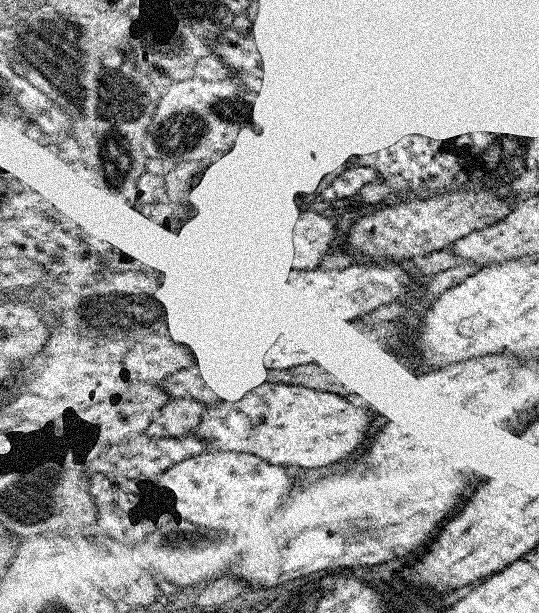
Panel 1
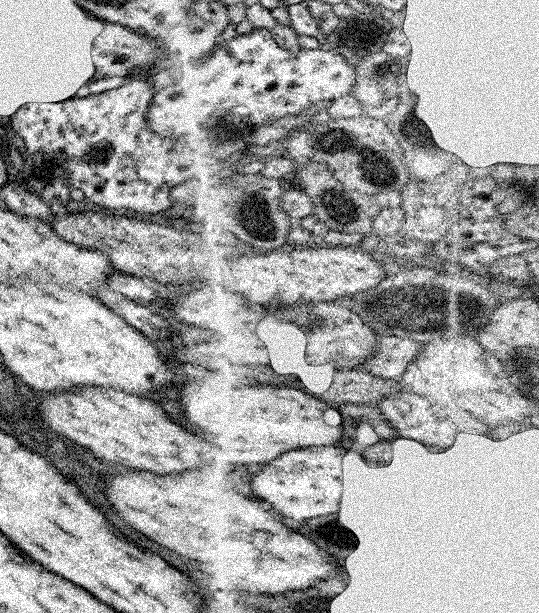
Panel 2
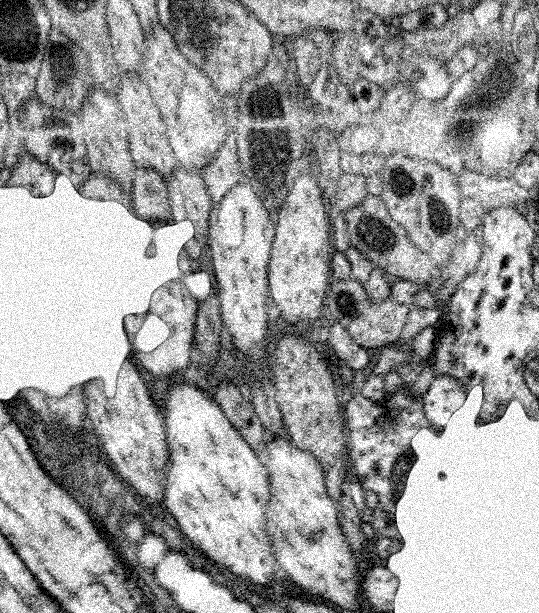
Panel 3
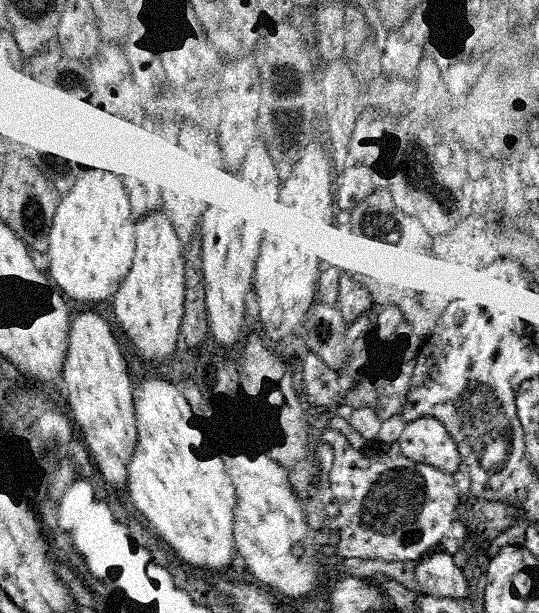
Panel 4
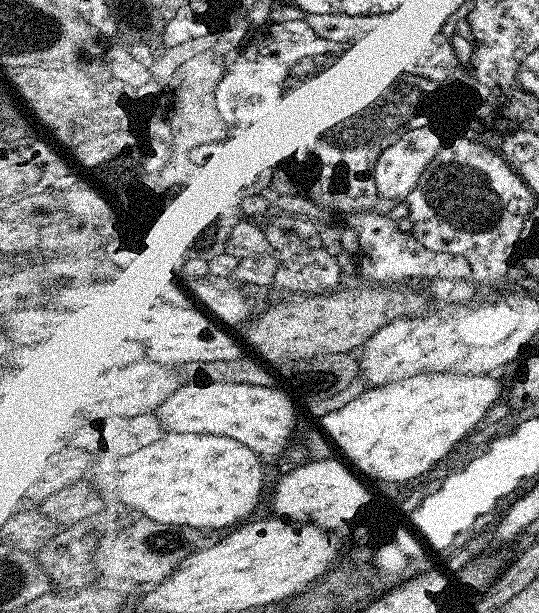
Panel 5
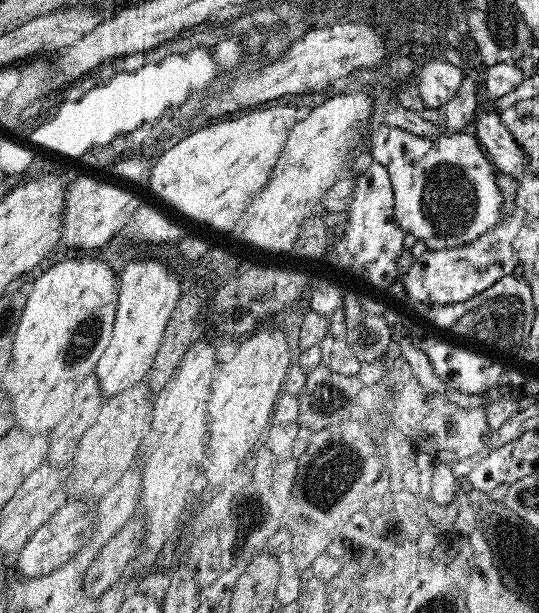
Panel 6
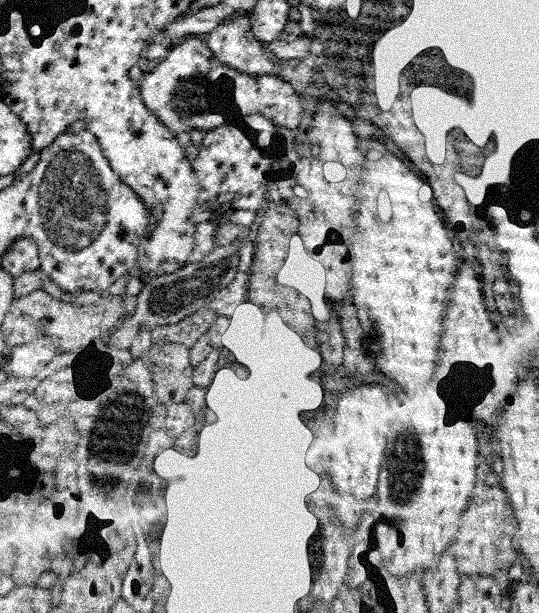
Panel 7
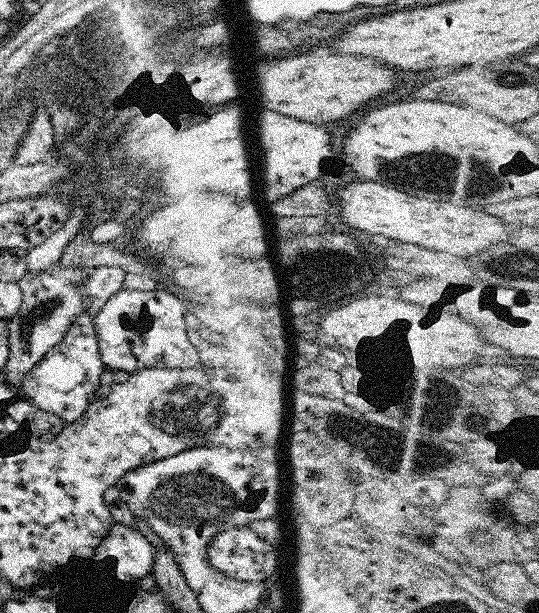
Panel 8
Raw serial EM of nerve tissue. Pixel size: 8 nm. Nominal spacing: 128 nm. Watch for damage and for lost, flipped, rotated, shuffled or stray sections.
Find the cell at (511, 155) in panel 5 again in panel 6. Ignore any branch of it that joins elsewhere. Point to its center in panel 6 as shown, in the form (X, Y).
(509, 155)

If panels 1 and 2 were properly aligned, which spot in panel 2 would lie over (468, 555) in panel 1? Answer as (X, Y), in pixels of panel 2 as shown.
(70, 539)

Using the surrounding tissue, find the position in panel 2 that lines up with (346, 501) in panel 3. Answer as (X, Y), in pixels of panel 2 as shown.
(70, 229)

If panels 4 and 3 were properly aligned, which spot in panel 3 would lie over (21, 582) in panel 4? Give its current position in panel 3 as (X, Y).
(48, 561)

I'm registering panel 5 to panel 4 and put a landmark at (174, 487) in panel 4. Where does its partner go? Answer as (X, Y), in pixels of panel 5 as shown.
(432, 418)

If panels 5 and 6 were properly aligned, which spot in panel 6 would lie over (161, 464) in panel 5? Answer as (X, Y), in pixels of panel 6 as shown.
(76, 348)

